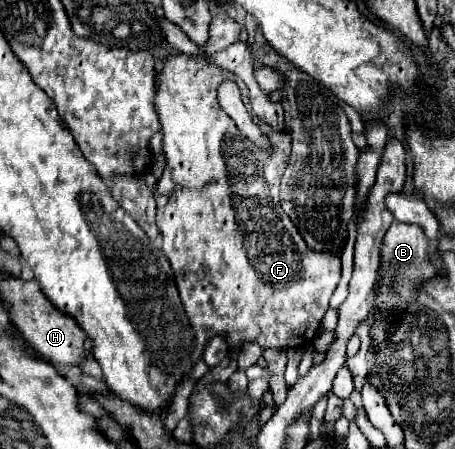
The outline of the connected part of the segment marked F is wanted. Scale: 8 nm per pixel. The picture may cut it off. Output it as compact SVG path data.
M177 52L167 56L161 74L157 74L155 110L161 120L163 154L167 158L167 166L155 190L163 254L169 258L175 272L179 296L191 326L203 328L207 342L213 336L221 336L229 344L229 350L239 350L247 342L255 342L263 350L311 348L321 318L329 308L329 298L341 280L341 258L339 252L309 250L291 218L281 210L279 184L287 166L291 138L285 136L285 132L273 132L267 124L257 122L261 132L269 138L273 152L255 148L217 102L217 88L225 80L239 86L245 108L253 116L247 86L229 70Z

